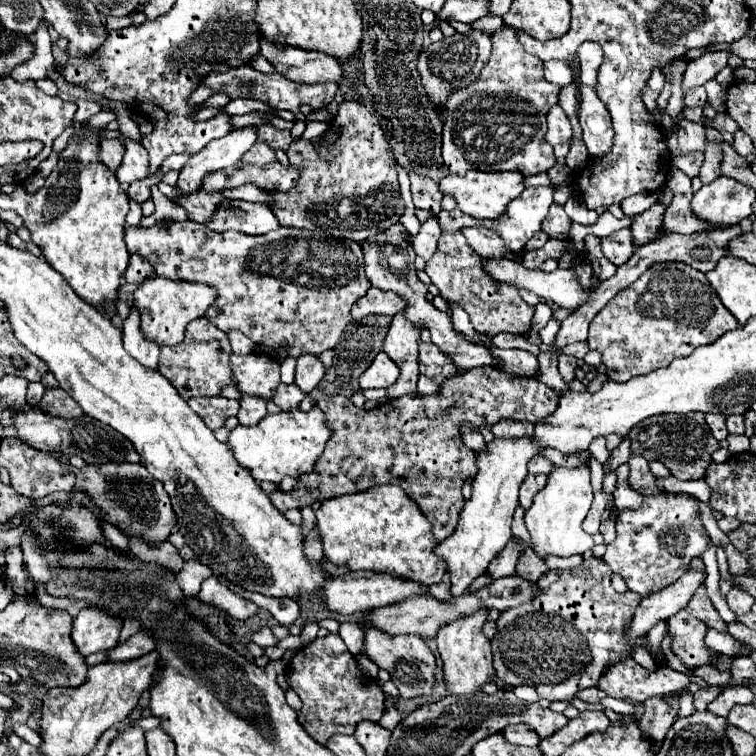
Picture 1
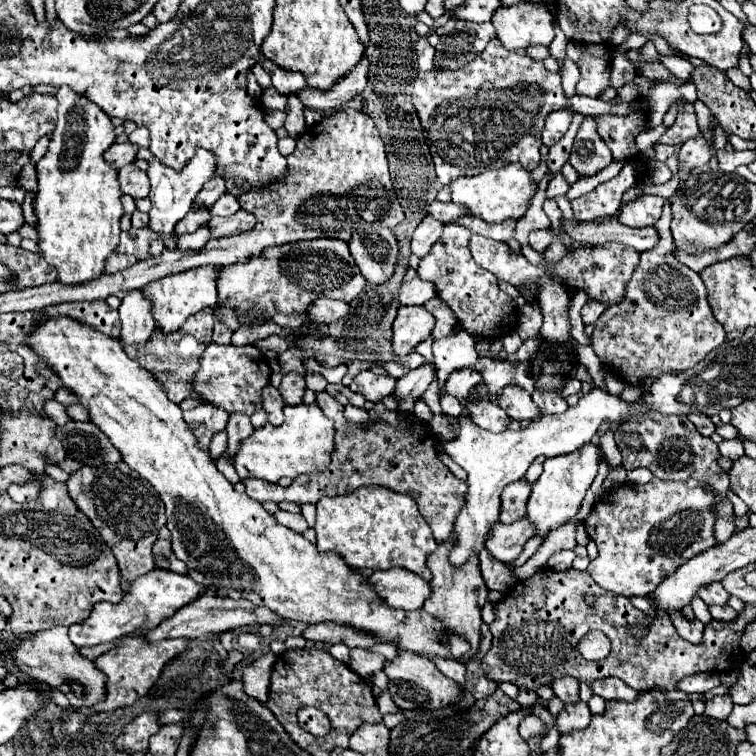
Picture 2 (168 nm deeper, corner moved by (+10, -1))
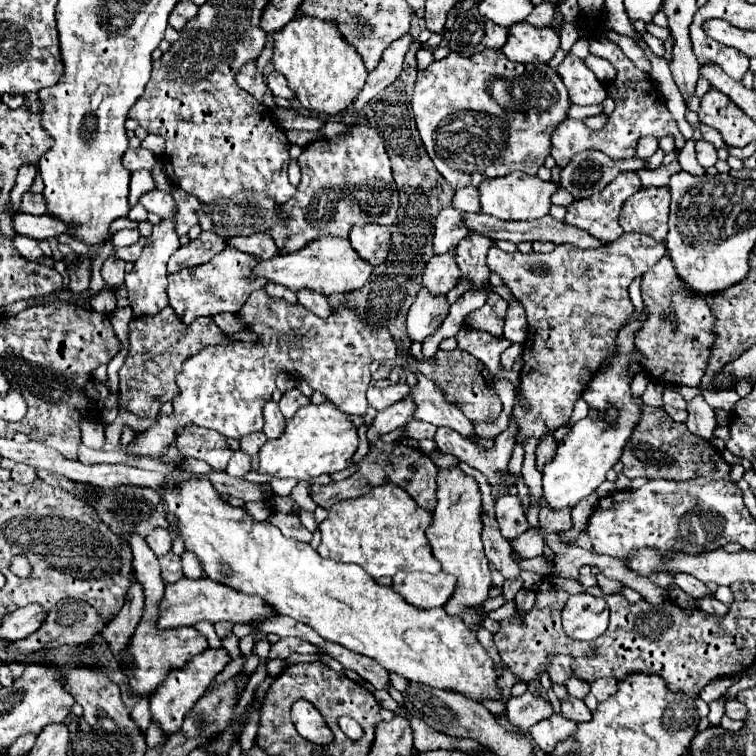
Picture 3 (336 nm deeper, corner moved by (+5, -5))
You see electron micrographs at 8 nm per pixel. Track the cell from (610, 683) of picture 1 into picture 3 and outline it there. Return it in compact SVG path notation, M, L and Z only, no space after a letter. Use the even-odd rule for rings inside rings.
M599 678L591 684L591 694L601 702L607 700L611 694L617 692L617 680L613 678Z

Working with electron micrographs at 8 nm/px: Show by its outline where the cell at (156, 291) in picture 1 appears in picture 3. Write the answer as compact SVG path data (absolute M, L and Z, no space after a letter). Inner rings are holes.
M225 246L223 252L217 254L217 264L209 262L197 268L185 268L175 274L169 274L169 300L171 308L185 324L191 324L199 316L215 316L221 312L239 312L245 304L247 296L253 290L265 288L265 278L253 278L251 270L257 266L257 260L245 252L239 252L233 246Z

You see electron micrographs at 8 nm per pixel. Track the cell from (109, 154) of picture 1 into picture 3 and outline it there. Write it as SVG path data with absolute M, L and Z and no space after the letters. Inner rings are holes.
M129 148L129 150L125 152L125 156L123 156L123 166L125 166L127 170L131 170L131 172L141 170L141 168L153 170L153 166L157 164L157 160L159 160L159 156L153 154L151 150L145 150L145 148L133 150L133 148Z

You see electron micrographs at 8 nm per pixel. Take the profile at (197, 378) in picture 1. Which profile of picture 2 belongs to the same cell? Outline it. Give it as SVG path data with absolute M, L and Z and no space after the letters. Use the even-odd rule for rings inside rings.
M212 308L208 310L200 310L198 314L194 314L192 318L188 318L184 322L184 326L172 334L162 334L160 330L156 330L152 334L152 338L144 344L144 346L124 346L124 350L130 352L142 352L142 360L144 354L152 354L152 358L148 356L144 362L144 366L164 384L166 394L172 402L180 404L182 400L186 400L188 396L192 396L192 374L196 372L196 366L200 366L200 354L206 350L206 346L212 340L212 328L214 328L214 316L212 316Z

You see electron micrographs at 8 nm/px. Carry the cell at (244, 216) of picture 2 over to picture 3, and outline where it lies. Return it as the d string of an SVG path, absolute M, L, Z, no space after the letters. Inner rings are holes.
M255 232L249 238L235 236L235 238L229 240L229 244L237 246L241 252L247 252L247 254L259 258L259 260L269 260L269 258L273 258L273 256L279 254L279 250L277 250L277 246L275 246L275 242L273 242L273 238L269 234Z

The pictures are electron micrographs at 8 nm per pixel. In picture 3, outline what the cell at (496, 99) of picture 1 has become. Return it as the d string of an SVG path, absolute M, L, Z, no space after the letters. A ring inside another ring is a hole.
M501 50L473 56L451 52L417 74L411 96L413 118L423 146L439 174L453 186L479 186L481 180L513 170L535 176L551 152L551 134L567 118L571 102L565 84L547 64L517 64ZM489 104L513 104L491 112Z

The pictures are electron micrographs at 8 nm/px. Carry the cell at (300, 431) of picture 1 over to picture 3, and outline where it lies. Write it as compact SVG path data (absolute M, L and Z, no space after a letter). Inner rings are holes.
M325 400L319 406L303 406L287 422L285 432L277 440L267 440L259 450L259 474L271 474L275 478L313 480L321 474L333 474L347 468L347 460L353 458L359 446L357 428L351 418L337 410L333 402Z

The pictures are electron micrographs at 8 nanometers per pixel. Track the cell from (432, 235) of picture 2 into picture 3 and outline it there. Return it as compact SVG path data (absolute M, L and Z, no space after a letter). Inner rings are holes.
M445 208L439 212L435 222L435 236L433 236L433 250L435 254L445 254L461 242L461 238L469 236L469 228L465 226L465 214L455 208Z

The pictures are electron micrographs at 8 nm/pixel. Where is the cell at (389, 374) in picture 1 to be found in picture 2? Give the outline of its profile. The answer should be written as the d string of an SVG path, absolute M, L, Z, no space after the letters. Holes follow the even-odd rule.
M362 370L350 384L350 390L360 392L366 400L372 402L380 402L384 396L392 394L396 386L396 378L392 376L382 376L382 374L374 374L372 370Z

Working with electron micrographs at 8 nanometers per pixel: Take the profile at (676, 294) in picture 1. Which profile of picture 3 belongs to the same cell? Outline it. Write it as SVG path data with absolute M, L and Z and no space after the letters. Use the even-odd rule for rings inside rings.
M663 256L641 282L643 302L649 310L649 320L635 336L635 348L643 352L643 364L649 372L649 378L661 386L697 386L701 374L705 374L709 360L709 346L713 344L711 326L715 322L711 308L703 296L691 294L685 290L685 284L673 270L673 262L669 256ZM673 310L677 314L679 326L673 330L663 322L665 312Z

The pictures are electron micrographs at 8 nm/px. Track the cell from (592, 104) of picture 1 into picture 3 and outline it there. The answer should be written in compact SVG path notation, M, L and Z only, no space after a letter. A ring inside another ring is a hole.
M581 152L561 170L559 186L565 188L575 200L587 198L595 192L601 192L617 174L642 169L646 160L629 158L611 160L601 152Z

